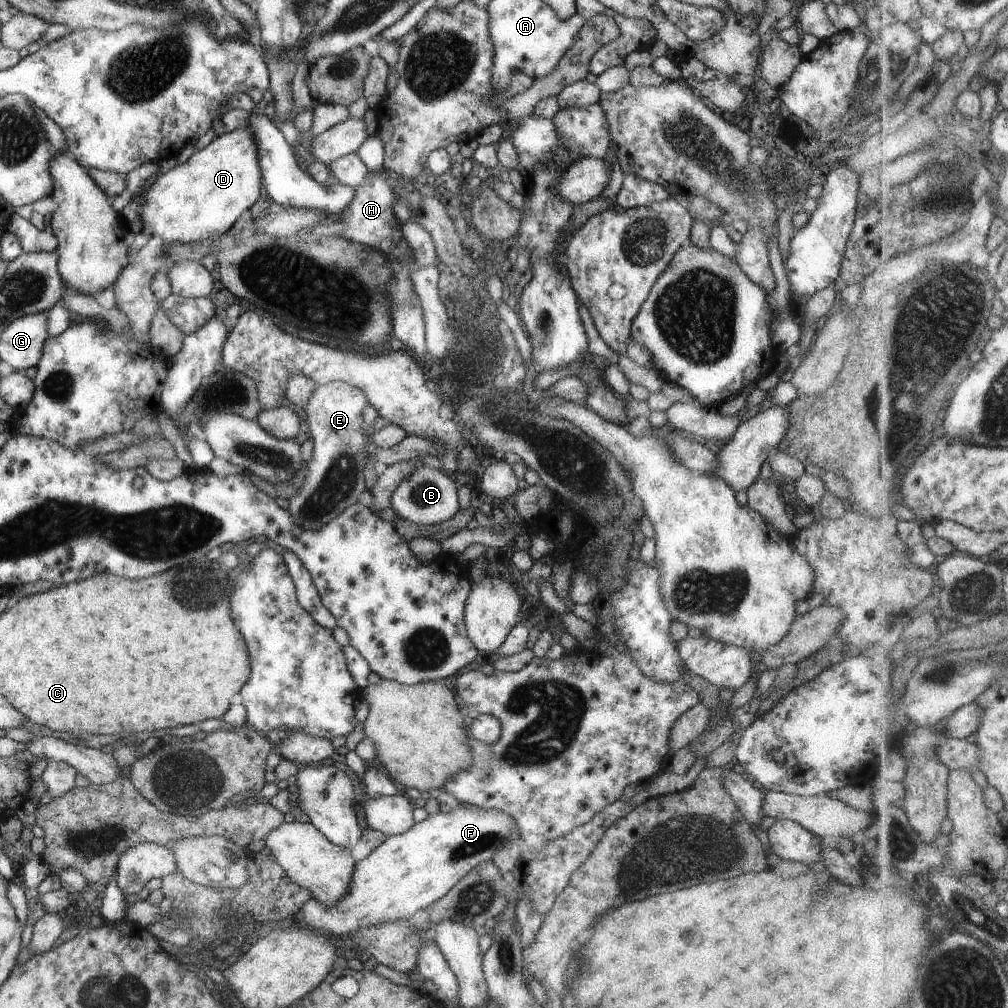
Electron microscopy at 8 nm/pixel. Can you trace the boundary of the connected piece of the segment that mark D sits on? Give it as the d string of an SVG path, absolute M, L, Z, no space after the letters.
M249 127L233 129L213 137L203 149L195 149L185 162L176 165L155 178L155 182L141 192L142 201L136 207L142 220L141 235L161 237L164 244L197 242L201 239L211 239L223 235L243 210L259 198L261 171L258 165L258 150L252 130Z

